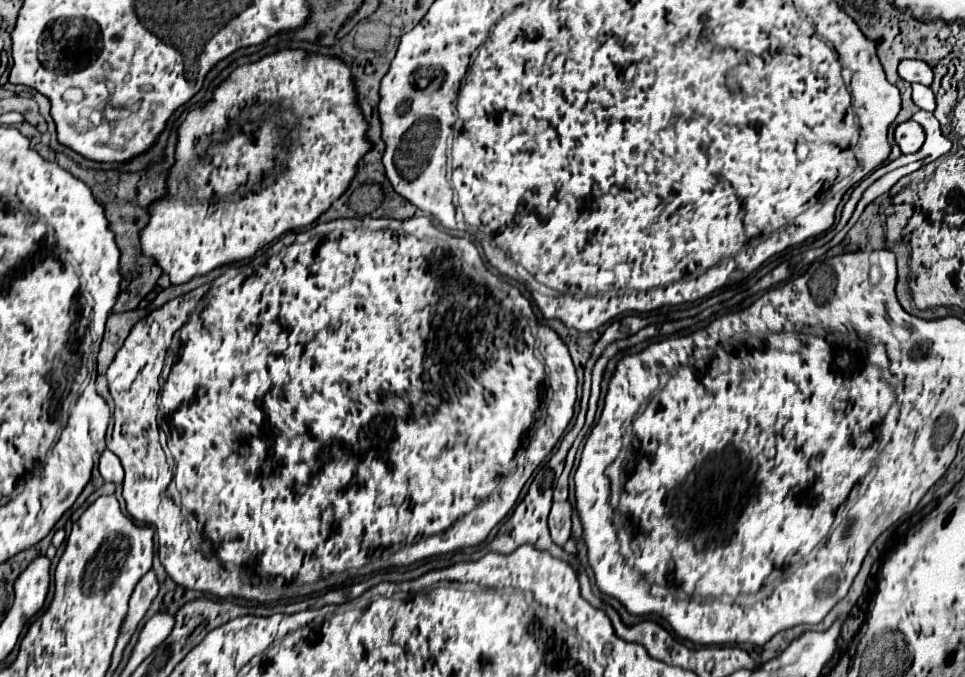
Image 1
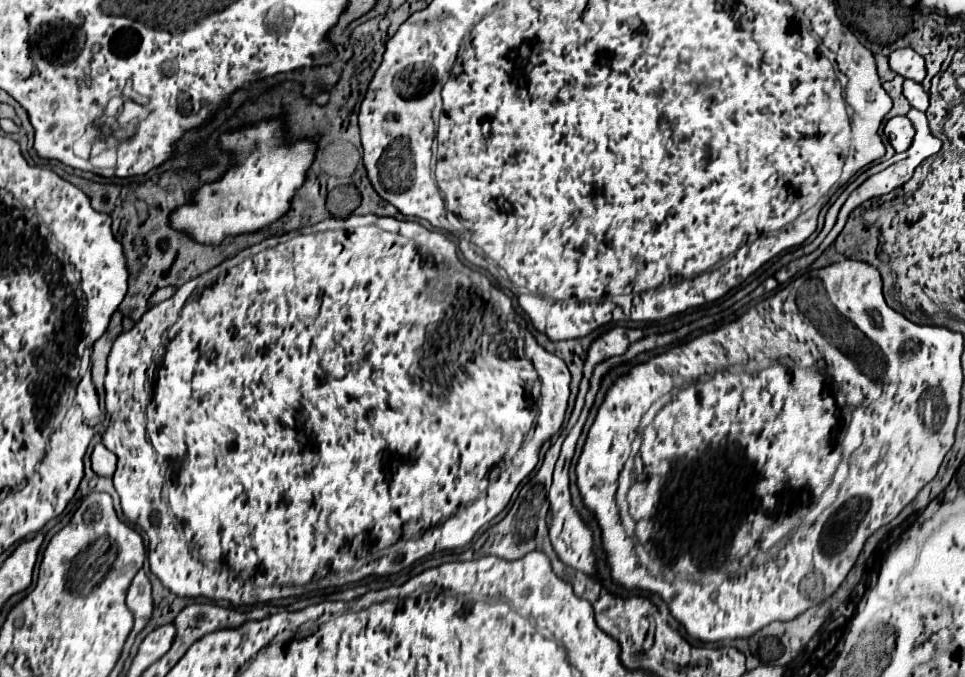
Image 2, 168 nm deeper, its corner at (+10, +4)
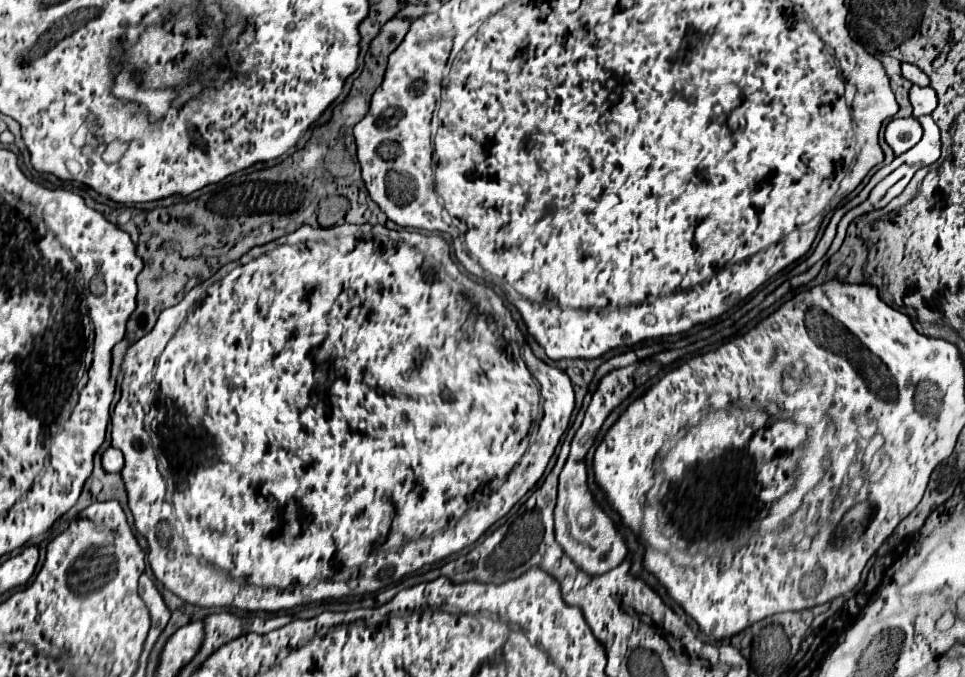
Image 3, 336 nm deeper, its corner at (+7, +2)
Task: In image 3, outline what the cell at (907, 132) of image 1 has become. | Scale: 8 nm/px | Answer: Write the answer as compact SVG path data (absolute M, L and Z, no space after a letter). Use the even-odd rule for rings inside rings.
M894 118L886 126L886 142L896 156L908 152L922 138L922 126L916 118Z

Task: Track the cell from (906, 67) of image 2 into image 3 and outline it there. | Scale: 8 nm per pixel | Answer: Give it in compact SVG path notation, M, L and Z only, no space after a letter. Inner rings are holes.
M902 62L902 76L916 86L928 86L930 82L928 76L916 64L910 64L910 62Z

